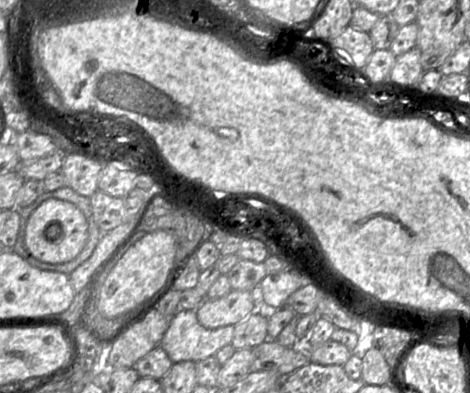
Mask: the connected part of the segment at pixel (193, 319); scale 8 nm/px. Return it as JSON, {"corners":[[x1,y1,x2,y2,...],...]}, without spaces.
{"corners":[[178,310,172,317,160,347,173,363,199,362,231,344,235,325,209,329,198,321,196,310]]}

